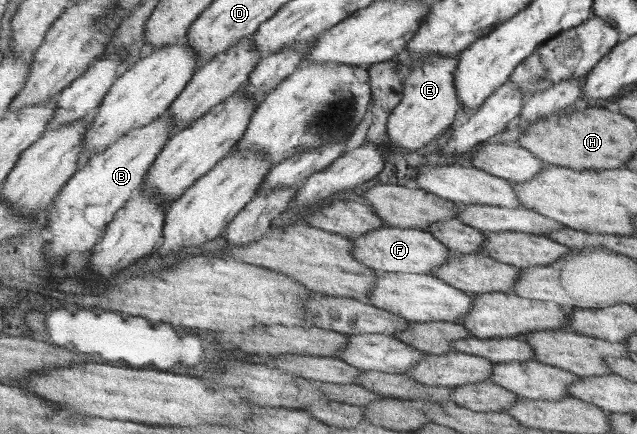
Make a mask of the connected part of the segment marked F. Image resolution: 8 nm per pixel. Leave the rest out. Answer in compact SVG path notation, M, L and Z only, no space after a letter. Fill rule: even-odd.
M383 226L352 240L356 246L354 255L367 266L384 272L403 272L411 274L434 274L434 270L446 264L452 257L451 250L433 234L420 229L401 229Z

